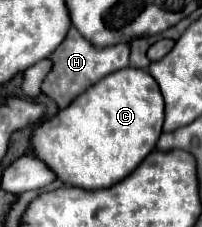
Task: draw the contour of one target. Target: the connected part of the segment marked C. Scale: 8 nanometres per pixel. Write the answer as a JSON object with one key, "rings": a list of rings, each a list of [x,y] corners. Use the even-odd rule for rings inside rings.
{"rings":[[[125,67],[89,87],[67,109],[35,127],[33,155],[43,159],[61,181],[83,189],[107,189],[123,181],[155,149],[161,135],[165,101],[147,69]]]}

